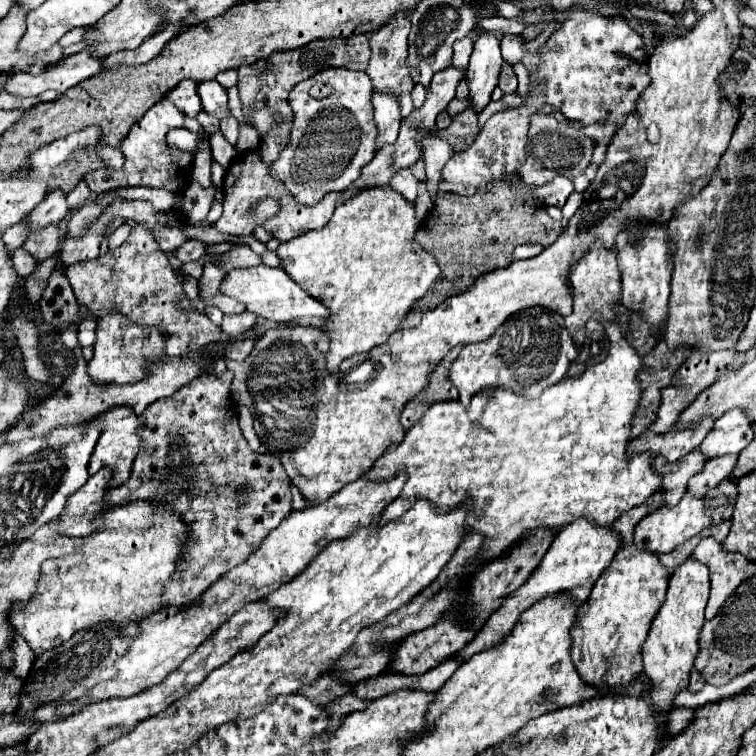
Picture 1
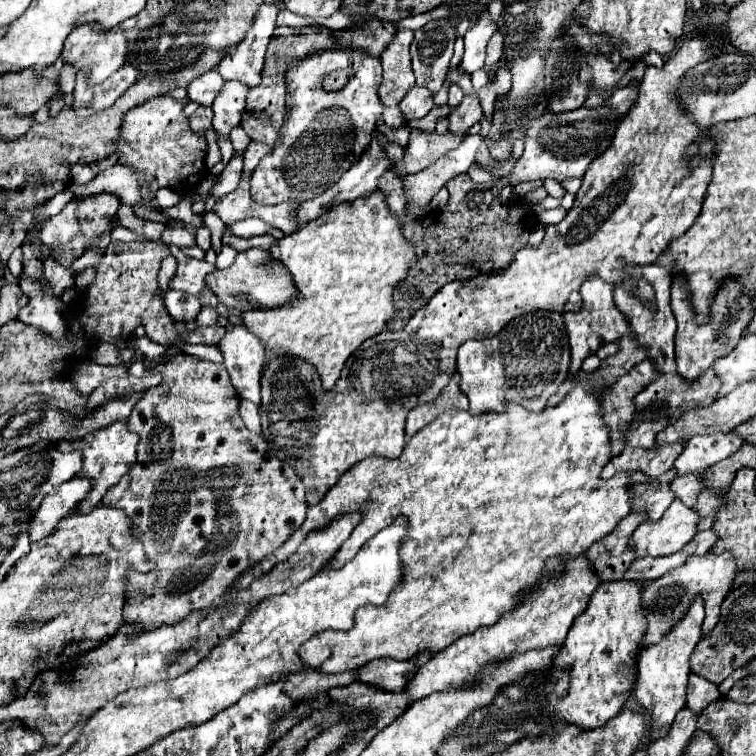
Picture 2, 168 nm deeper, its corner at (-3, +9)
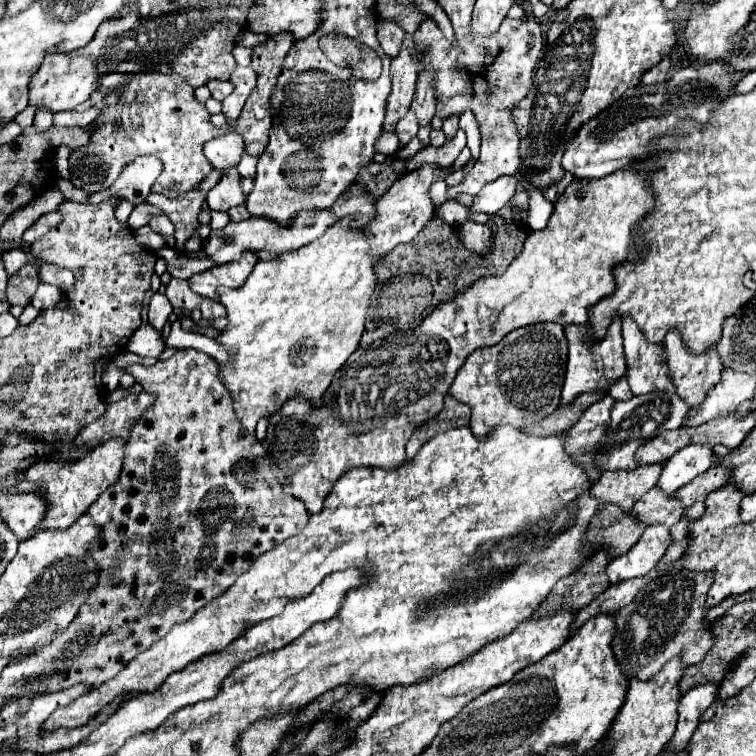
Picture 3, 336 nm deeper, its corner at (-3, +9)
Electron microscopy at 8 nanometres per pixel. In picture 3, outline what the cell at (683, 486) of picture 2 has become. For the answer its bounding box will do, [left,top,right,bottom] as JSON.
[633,487,685,525]

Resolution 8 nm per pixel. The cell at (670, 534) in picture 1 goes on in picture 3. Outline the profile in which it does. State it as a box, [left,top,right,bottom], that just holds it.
[607,523,673,583]

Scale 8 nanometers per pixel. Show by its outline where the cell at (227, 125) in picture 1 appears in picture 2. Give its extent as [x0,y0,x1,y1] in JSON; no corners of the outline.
[229,127,251,155]

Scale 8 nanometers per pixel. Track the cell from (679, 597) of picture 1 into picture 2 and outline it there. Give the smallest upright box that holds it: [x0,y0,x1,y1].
[635,599,703,743]

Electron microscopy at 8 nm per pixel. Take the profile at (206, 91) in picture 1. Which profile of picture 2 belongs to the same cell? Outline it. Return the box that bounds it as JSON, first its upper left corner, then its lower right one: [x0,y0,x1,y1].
[213,83,247,137]

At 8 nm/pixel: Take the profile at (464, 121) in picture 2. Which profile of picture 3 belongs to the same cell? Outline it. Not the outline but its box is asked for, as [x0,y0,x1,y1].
[405,129,465,171]

